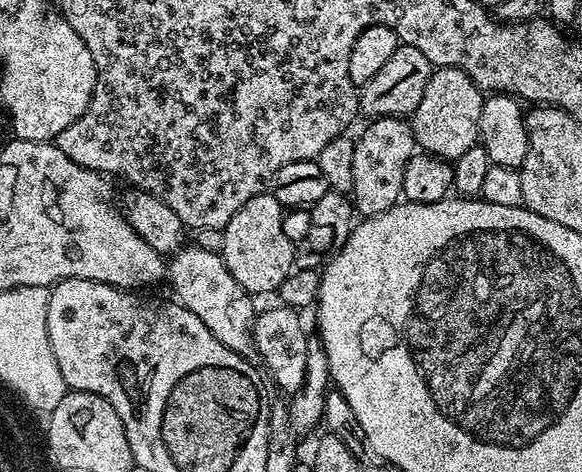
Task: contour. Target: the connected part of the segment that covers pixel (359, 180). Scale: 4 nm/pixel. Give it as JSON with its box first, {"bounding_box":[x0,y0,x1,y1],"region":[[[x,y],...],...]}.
{"bounding_box":[351,117,416,217],"region":[[[383,117],[372,119],[369,125],[360,135],[356,137],[353,152],[353,190],[351,198],[354,209],[362,217],[371,217],[387,211],[396,205],[402,197],[404,174],[407,162],[416,153],[415,137],[412,136],[410,123],[403,118]]]}

